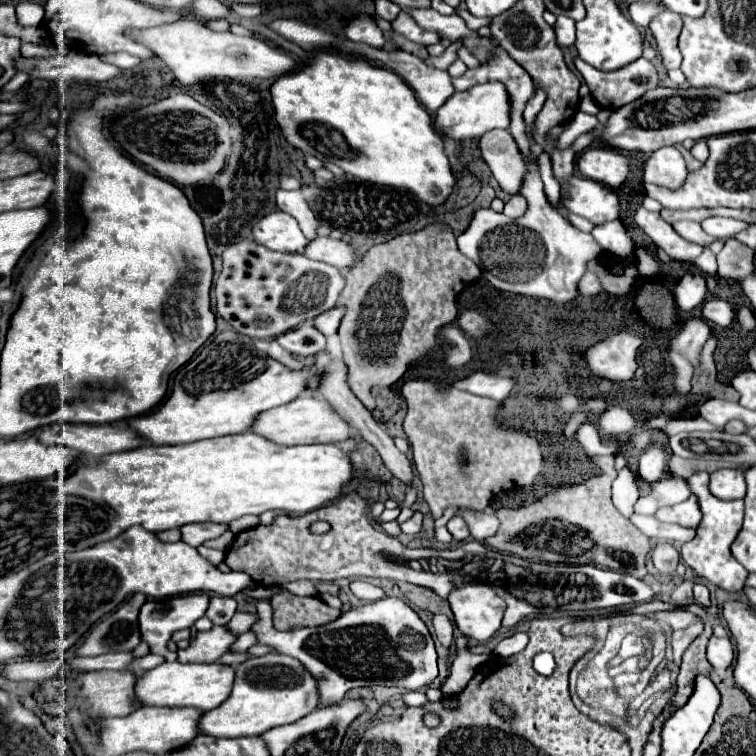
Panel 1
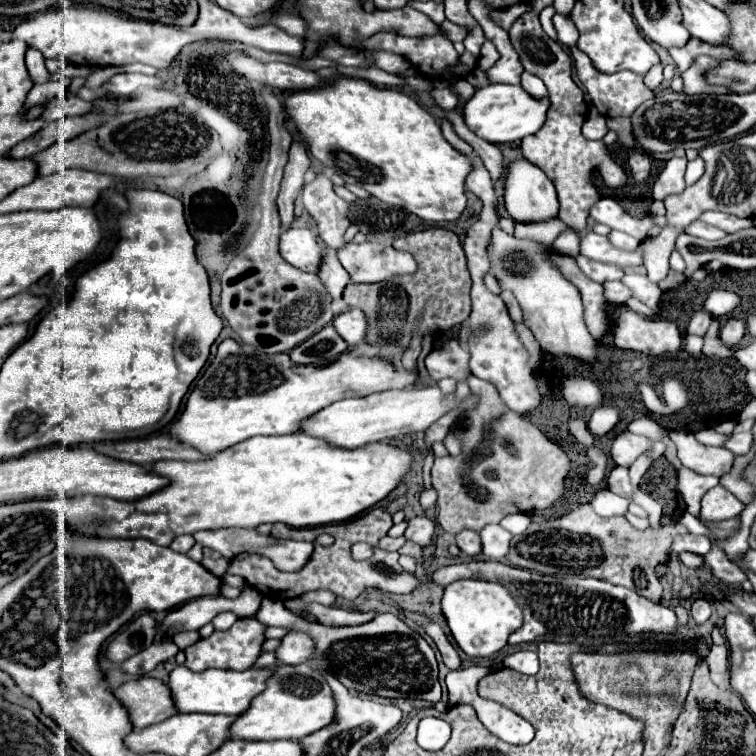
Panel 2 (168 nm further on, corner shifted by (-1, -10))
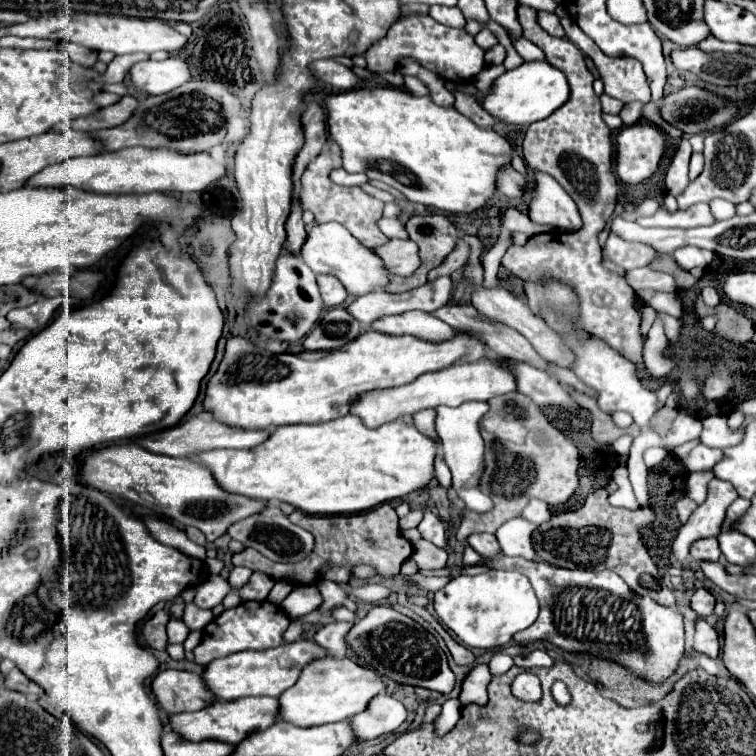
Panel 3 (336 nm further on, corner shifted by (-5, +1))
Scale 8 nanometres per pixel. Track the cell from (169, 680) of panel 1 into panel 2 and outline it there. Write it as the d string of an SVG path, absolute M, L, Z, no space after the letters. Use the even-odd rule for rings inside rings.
M178 665L170 673L168 687L172 691L172 699L180 713L224 713L224 715L242 715L252 699L266 689L266 681L272 677L274 667L260 669L250 667L246 671L232 669L206 669L202 673L192 673L188 667Z

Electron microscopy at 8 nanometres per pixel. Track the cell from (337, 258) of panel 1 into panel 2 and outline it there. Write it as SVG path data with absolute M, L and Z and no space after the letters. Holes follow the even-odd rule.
M348 243L348 247L342 247L338 251L338 259L354 283L378 283L394 275L408 275L416 271L416 261L408 251L396 251L394 247L380 243Z

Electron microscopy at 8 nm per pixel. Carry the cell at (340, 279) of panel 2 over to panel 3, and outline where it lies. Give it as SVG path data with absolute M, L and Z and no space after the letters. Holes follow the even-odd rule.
M318 276L318 286L320 286L326 308L342 304L348 296L346 288L340 284L340 280L336 280L336 276Z

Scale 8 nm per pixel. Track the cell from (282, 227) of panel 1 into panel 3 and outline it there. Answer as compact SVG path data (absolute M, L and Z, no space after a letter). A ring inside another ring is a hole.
M336 222L314 224L314 228L306 236L300 256L316 274L334 274L346 286L350 296L362 296L388 284L388 272L382 260L372 250L364 248L346 228Z

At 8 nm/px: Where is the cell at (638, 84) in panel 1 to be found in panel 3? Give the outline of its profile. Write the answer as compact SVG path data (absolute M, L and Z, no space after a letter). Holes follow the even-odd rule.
M564 18L562 20L562 28L566 32L566 38L572 40L584 54L588 54L588 58L592 58L602 82L604 82L604 94L620 100L620 102L650 102L650 86L648 86L648 80L644 76L644 70L642 70L642 64L636 60L636 58L628 58L628 56L620 56L620 58L610 58L606 56L580 28L576 22L572 22L570 18Z

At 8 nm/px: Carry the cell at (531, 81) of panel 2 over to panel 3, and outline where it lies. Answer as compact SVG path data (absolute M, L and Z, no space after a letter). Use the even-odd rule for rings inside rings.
M526 38L516 40L516 42L514 42L514 48L516 48L516 52L524 58L524 62L544 60L544 52L542 52L538 46L534 46L530 40L526 40Z

